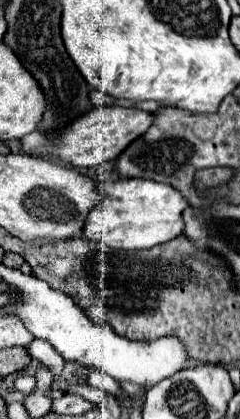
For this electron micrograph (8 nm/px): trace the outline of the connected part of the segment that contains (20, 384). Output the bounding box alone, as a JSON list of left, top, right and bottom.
[16,375,36,393]

